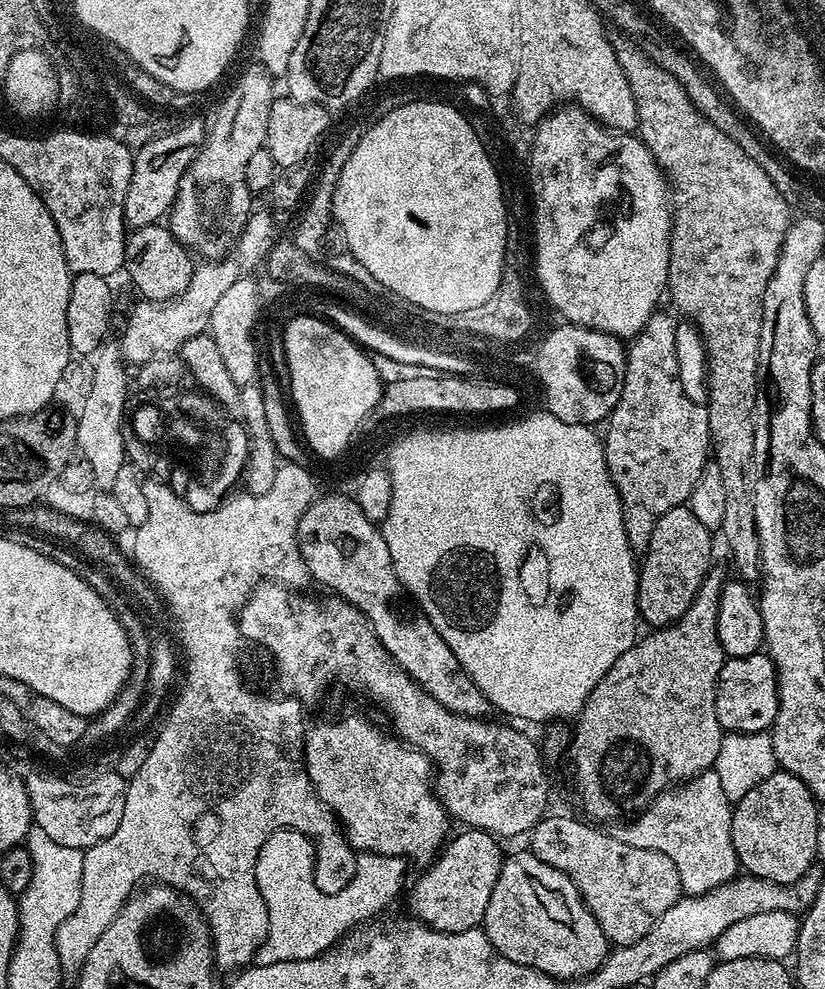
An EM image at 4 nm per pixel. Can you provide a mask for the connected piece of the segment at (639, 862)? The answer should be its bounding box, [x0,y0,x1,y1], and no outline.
[530,815,682,948]

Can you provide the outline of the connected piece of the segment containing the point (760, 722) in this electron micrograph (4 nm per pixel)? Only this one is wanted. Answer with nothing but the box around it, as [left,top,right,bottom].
[716,651,778,734]

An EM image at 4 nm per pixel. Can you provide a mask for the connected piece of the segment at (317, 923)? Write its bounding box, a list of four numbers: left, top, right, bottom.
[254,828,404,963]

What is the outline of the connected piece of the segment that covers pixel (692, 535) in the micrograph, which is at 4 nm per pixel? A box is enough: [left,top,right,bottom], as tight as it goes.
[636,506,713,629]

